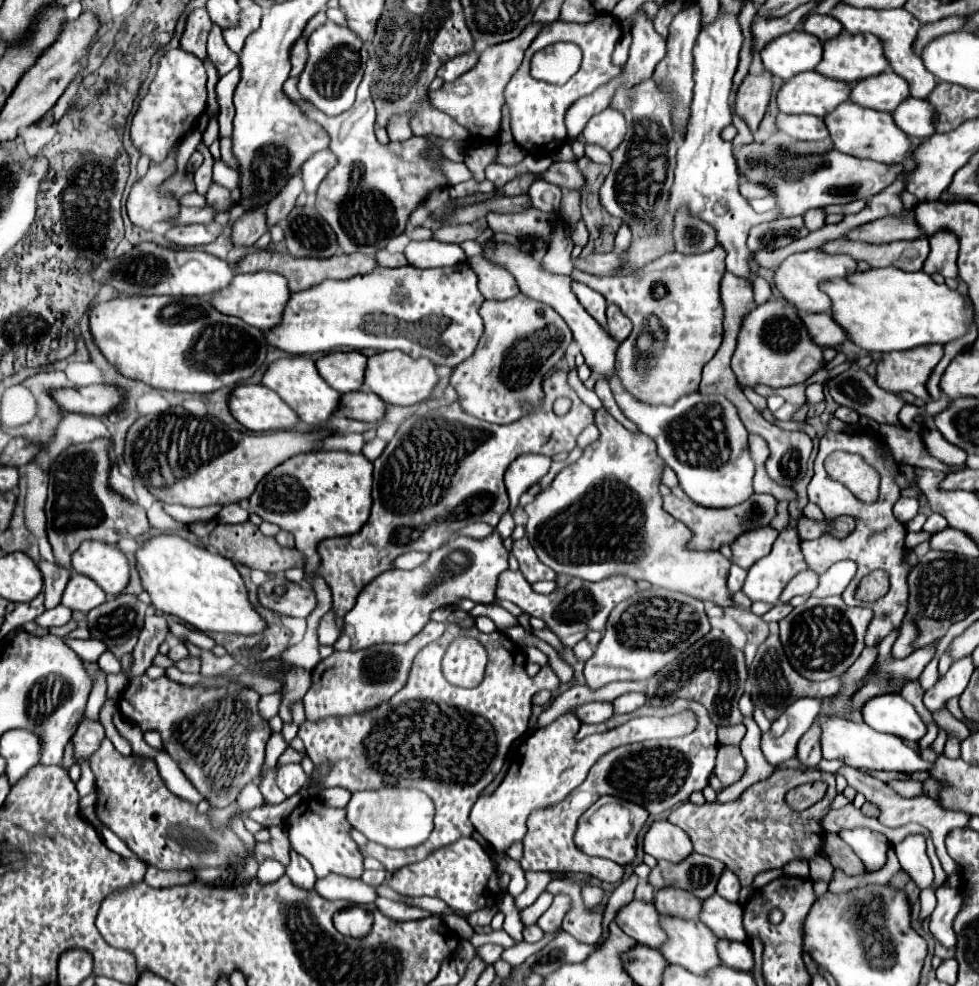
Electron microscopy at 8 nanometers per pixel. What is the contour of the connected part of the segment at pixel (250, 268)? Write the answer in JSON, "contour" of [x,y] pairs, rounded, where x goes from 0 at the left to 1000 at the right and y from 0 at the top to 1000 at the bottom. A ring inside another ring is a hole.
{"contour":[[[263,255],[263,257],[252,259],[240,271],[242,277],[260,277],[260,275],[269,275],[269,273],[281,275],[281,277],[293,281],[297,295],[312,295],[312,293],[318,293],[318,291],[330,287],[332,283],[356,283],[356,281],[367,279],[367,277],[379,277],[381,273],[385,273],[385,265],[383,265],[383,261],[375,261],[371,257],[359,257],[359,259],[348,257],[348,259],[340,259],[338,263],[318,263],[318,261],[301,263],[297,259],[287,259],[287,257],[277,257],[277,255]]]}

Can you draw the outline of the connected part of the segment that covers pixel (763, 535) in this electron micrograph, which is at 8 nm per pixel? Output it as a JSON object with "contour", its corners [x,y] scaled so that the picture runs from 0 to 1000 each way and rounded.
{"contour":[[[779,534],[775,539],[765,539],[763,543],[757,543],[747,553],[749,569],[755,575],[765,577],[771,569],[775,569],[788,559],[788,553],[792,547],[794,547],[794,539],[790,534]]]}

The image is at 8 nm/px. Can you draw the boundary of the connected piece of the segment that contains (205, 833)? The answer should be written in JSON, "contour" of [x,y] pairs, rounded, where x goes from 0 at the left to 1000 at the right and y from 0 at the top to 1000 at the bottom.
{"contour":[[[107,747],[101,762],[97,762],[97,766],[93,768],[93,780],[99,790],[99,829],[120,849],[124,849],[142,871],[148,871],[160,881],[189,883],[234,879],[242,869],[250,873],[252,867],[258,867],[265,877],[271,871],[281,871],[289,875],[289,879],[295,877],[295,851],[291,839],[275,839],[277,851],[273,855],[263,855],[254,865],[248,853],[236,841],[220,841],[216,829],[201,825],[201,818],[197,814],[177,806],[169,798],[156,770],[146,770],[140,766],[126,768]]]}

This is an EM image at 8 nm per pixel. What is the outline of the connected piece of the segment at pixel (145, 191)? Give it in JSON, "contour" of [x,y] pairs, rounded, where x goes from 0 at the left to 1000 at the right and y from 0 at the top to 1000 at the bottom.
{"contour":[[[179,153],[171,159],[171,163],[162,167],[154,167],[150,177],[140,184],[130,202],[130,216],[136,228],[144,232],[154,232],[158,226],[175,222],[183,212],[183,206],[175,200],[160,198],[160,190],[179,173]]]}

